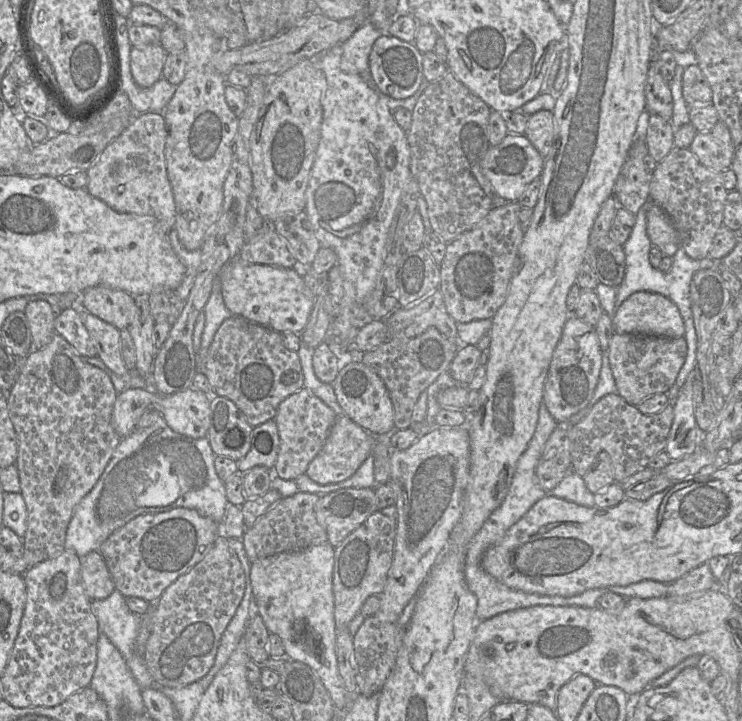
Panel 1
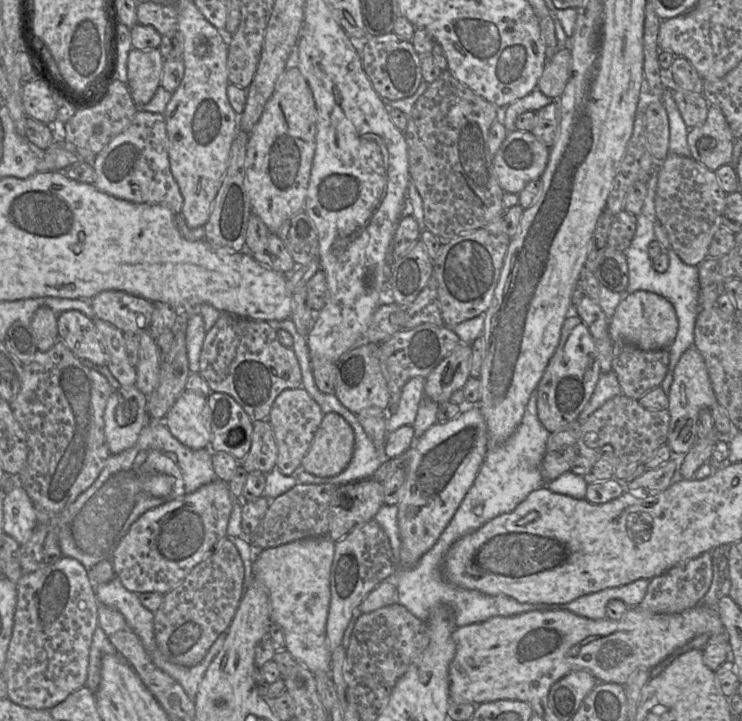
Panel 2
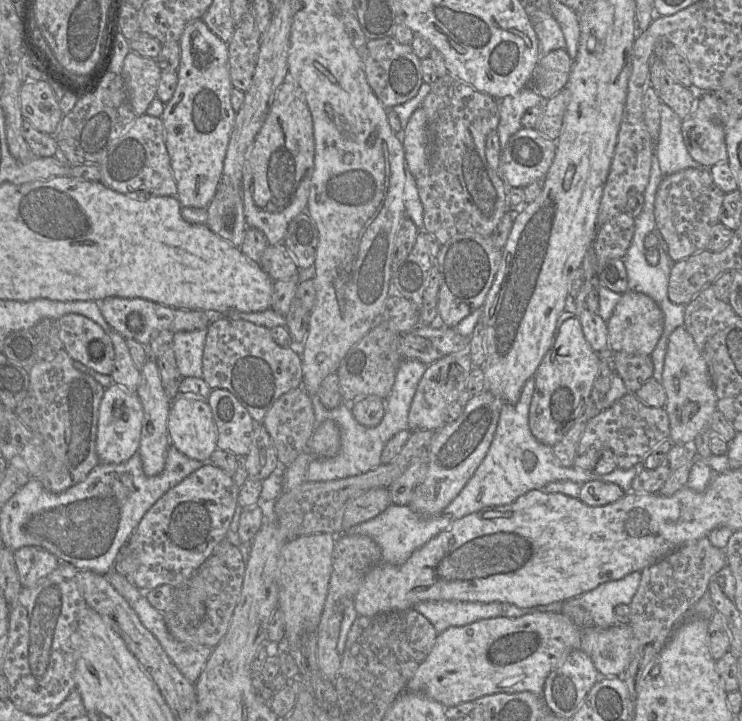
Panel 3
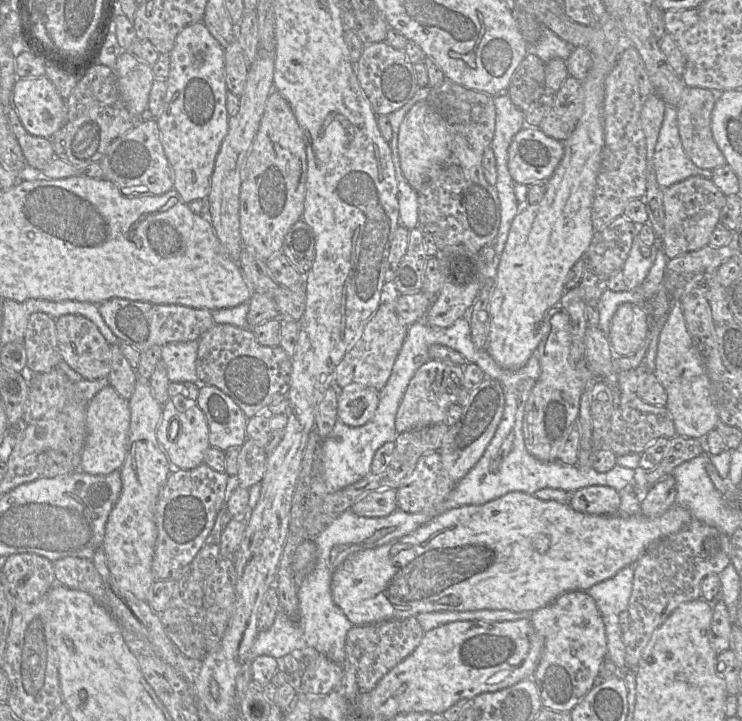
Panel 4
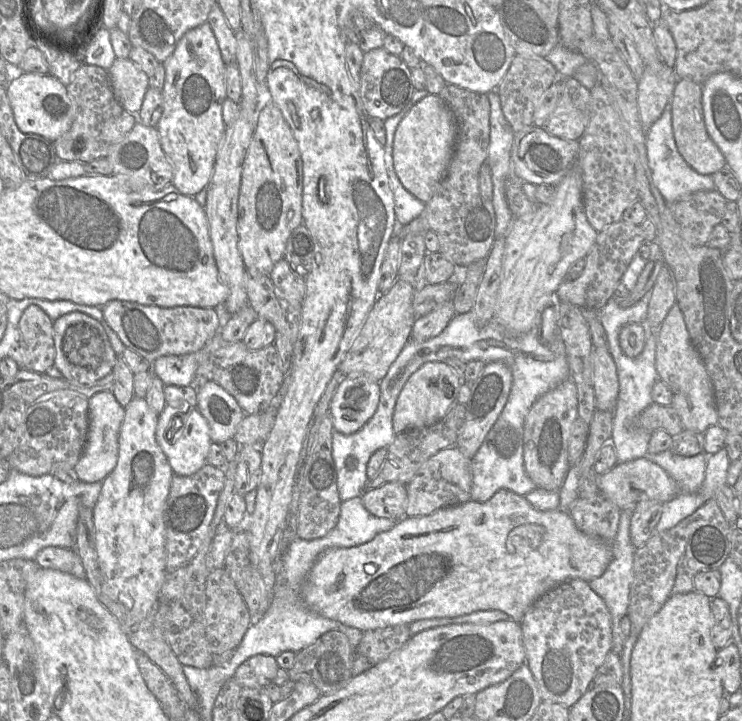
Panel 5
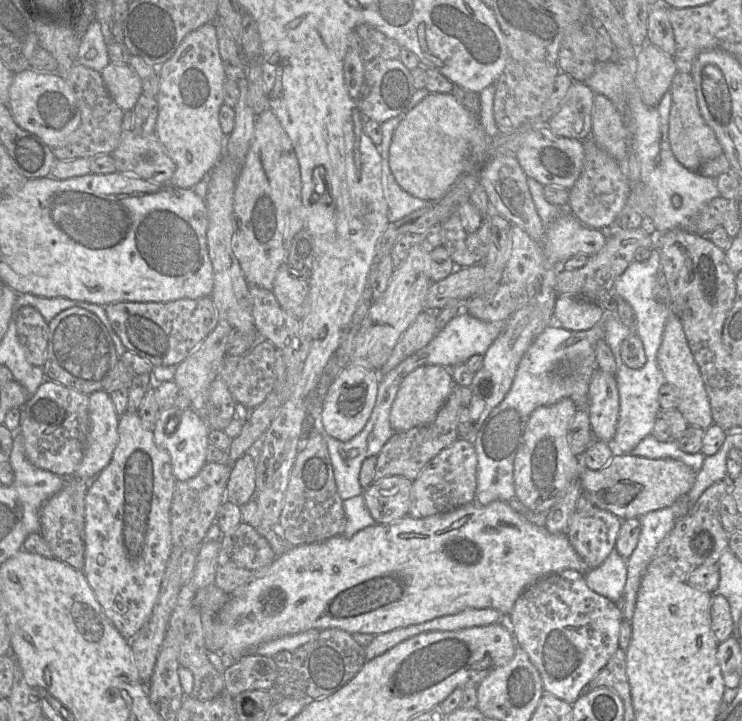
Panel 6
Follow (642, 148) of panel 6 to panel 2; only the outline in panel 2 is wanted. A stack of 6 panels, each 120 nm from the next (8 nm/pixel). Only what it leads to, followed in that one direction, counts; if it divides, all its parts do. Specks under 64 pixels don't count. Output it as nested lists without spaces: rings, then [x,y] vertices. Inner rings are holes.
[[[670,71],[664,72],[664,92],[662,102],[665,106],[669,122],[669,152],[684,157],[692,157],[688,147],[687,135],[690,128],[685,124],[678,106],[672,96],[671,89],[676,88]]]

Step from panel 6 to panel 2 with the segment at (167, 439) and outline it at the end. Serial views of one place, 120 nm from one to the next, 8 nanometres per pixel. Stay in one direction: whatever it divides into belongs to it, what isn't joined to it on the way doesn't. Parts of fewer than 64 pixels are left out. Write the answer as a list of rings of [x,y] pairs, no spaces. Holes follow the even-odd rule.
[[[184,390],[163,419],[171,434],[184,446],[210,448],[211,417],[207,396]]]

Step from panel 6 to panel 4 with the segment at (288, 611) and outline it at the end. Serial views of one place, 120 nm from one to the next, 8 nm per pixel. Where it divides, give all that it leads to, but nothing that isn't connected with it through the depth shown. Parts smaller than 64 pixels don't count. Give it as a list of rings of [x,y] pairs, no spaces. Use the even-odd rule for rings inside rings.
[[[510,492],[482,505],[465,505],[448,510],[418,527],[414,532],[376,548],[361,550],[350,555],[334,572],[331,581],[333,601],[344,612],[353,625],[365,625],[384,620],[406,619],[425,612],[509,610],[512,612],[534,612],[560,595],[571,591],[587,591],[593,585],[613,577],[626,566],[634,565],[646,549],[654,542],[685,529],[693,520],[690,511],[678,504],[673,505],[659,517],[649,518],[641,513],[633,516],[588,515],[575,511],[568,503],[543,501],[533,494]]]

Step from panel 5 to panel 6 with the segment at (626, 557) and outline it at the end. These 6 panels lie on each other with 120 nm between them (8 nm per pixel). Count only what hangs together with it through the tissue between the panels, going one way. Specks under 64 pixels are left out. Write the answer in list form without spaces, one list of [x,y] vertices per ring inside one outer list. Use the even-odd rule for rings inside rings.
[[[615,548],[610,552],[601,565],[597,568],[589,569],[584,575],[584,579],[590,590],[615,603],[623,614],[625,602],[625,600],[623,600],[623,592],[627,580],[627,559],[621,557]]]

